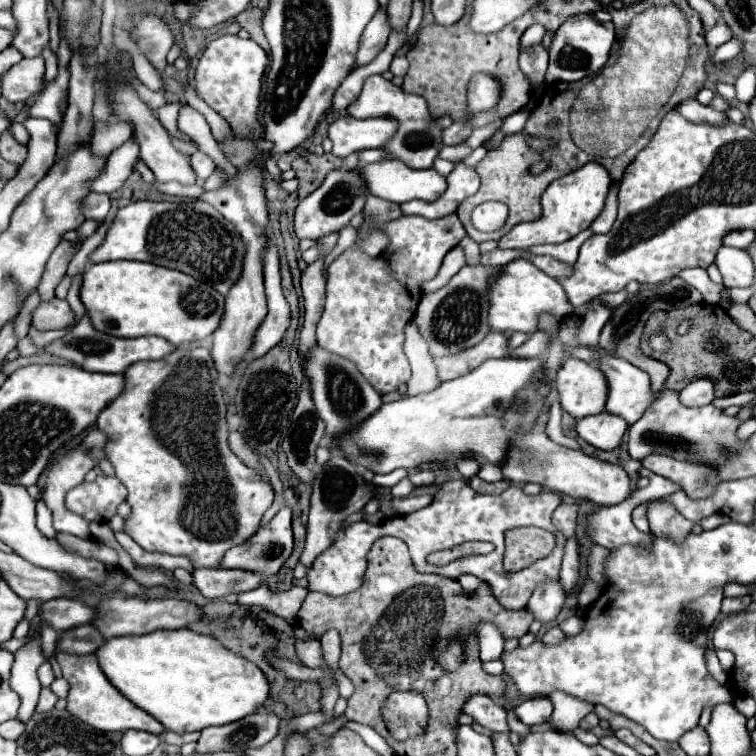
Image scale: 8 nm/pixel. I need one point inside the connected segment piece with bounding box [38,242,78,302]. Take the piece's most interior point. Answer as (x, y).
(56, 268)

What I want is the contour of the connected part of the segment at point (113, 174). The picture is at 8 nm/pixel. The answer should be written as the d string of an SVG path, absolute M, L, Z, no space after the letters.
M130 138L126 144L122 144L118 150L114 150L108 156L104 170L92 180L90 190L104 192L104 194L118 190L132 174L132 168L136 162L138 162L138 144L134 138Z

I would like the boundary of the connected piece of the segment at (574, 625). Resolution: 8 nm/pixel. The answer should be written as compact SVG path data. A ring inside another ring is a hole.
M570 616L570 618L566 618L564 622L560 622L560 628L562 628L562 632L566 634L566 636L574 636L574 634L578 634L580 630L582 630L582 618L578 618L578 616Z

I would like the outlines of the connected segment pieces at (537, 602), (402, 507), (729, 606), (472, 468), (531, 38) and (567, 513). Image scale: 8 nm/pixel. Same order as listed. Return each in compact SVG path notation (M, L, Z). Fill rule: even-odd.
M546 580L536 586L532 598L528 600L528 608L532 610L536 620L540 620L542 624L550 624L556 620L564 598L566 594L560 580Z
M422 494L422 496L408 496L408 498L392 498L392 508L397 514L408 514L426 507L432 502L432 496Z
M742 596L742 598L724 598L722 600L722 614L738 614L744 612L750 606L752 598L750 596Z
M458 460L458 462L456 462L456 470L458 470L466 480L474 478L474 476L478 474L478 468L480 468L480 464L478 464L476 460Z
M530 26L526 32L524 32L524 36L522 36L522 42L520 42L520 48L522 50L526 50L526 48L530 48L530 46L536 46L536 44L540 44L542 42L542 38L544 38L544 34L546 34L546 30L542 28L542 26Z
M560 504L554 510L552 522L566 538L572 538L576 532L576 518L578 518L578 506L576 504Z

